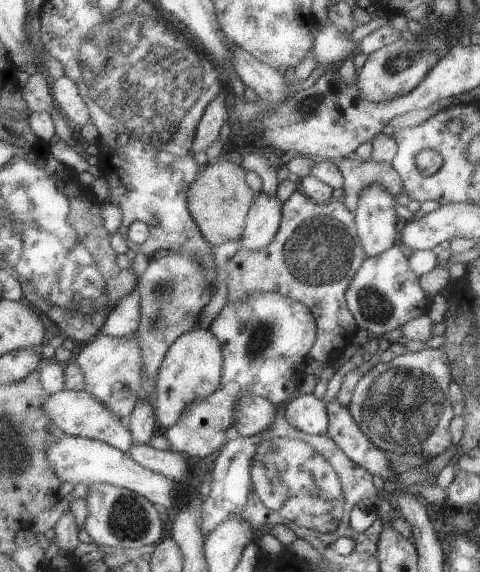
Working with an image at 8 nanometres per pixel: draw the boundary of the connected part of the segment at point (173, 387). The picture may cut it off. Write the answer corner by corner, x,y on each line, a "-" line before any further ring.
195,328
182,334
175,343
169,347
165,355
163,366
157,379
157,398
153,401
156,418
159,426
171,428
181,420
183,410
195,402
211,396
221,386
223,372
223,353
221,343
208,329

